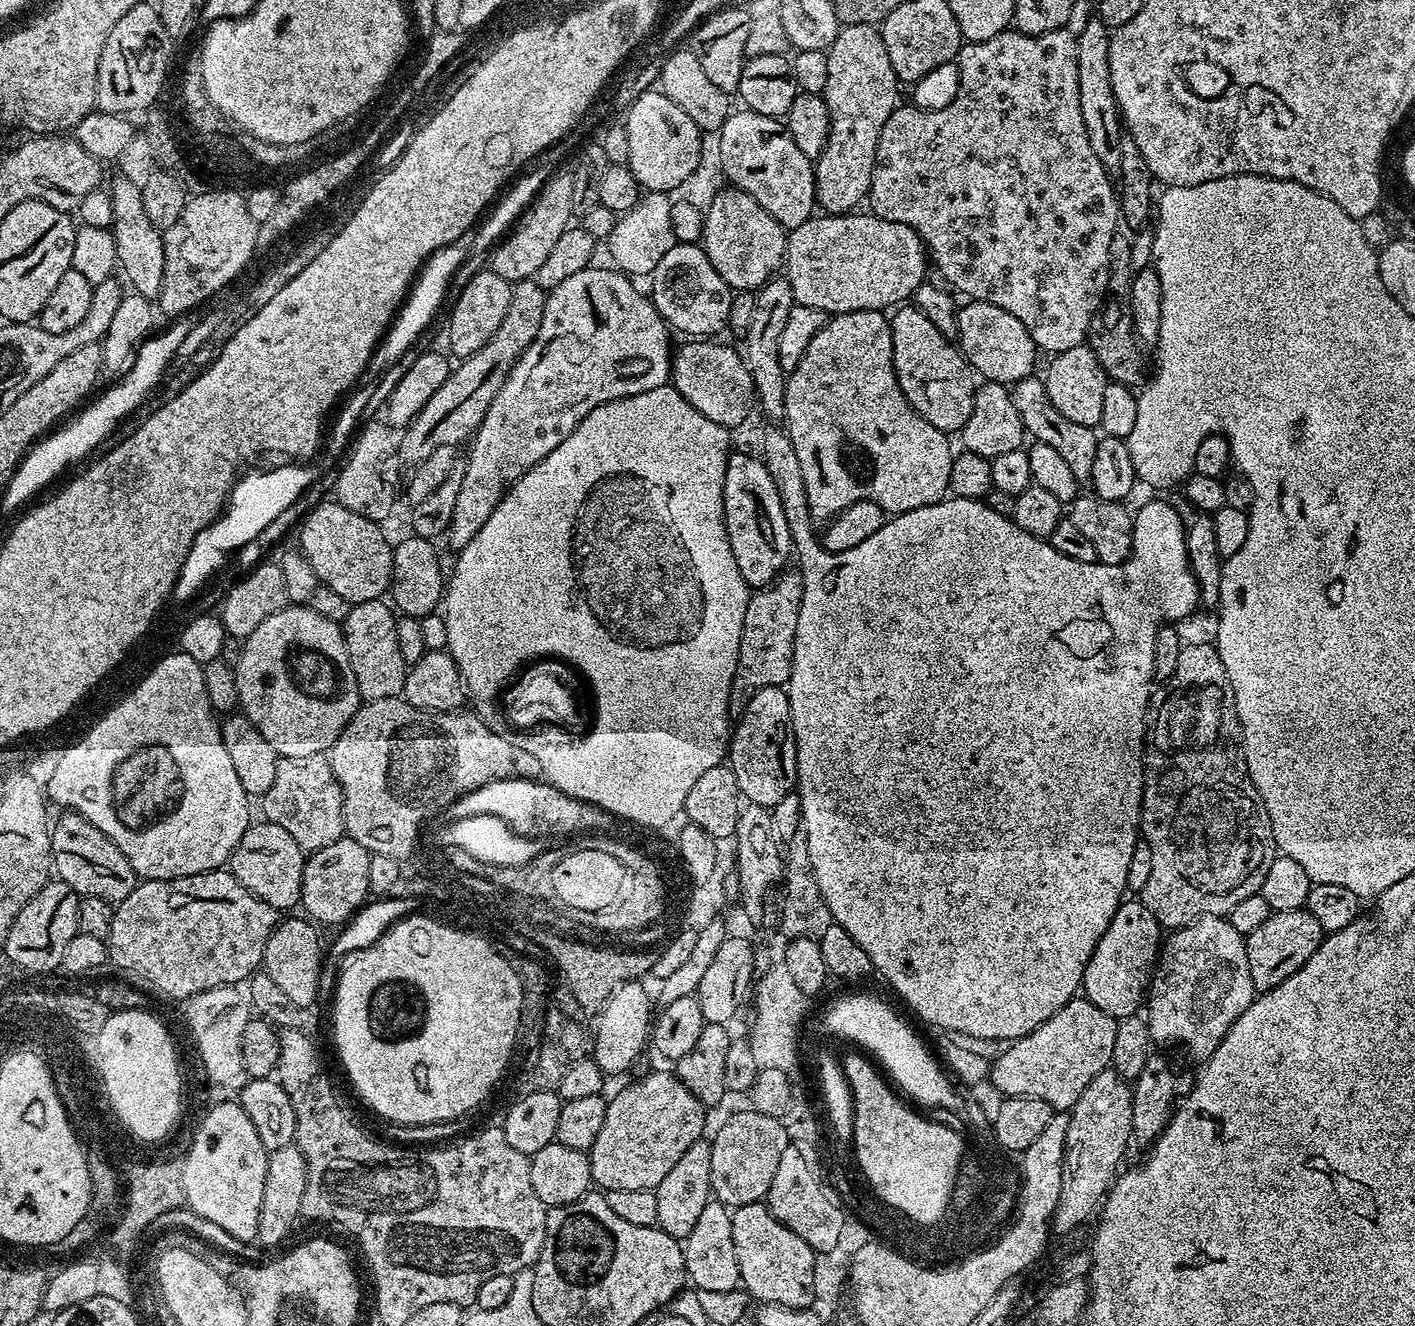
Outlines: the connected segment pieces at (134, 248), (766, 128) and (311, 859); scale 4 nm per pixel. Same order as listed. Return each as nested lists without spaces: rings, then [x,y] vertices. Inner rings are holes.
[[[116,174],[110,187],[112,197],[112,227],[116,243],[116,258],[123,279],[132,283],[131,291],[137,296],[156,298],[160,295],[164,273],[164,237],[160,229],[147,218],[143,206],[143,194],[128,176]]]
[[[747,110],[733,111],[718,133],[718,164],[724,167],[728,175],[727,183],[731,187],[750,194],[766,214],[770,214],[783,226],[791,230],[802,226],[802,222],[812,219],[816,203],[816,174],[813,161],[802,150],[798,150],[798,142],[788,133],[787,127],[777,117],[763,116]]]
[[[345,834],[339,840],[330,842],[330,846],[311,853],[305,859],[300,904],[309,912],[307,915],[317,925],[338,924],[337,926],[340,926],[350,921],[366,904],[370,896],[369,882],[370,854],[362,845]]]

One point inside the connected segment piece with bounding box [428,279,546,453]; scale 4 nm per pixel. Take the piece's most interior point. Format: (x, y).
(494, 362)

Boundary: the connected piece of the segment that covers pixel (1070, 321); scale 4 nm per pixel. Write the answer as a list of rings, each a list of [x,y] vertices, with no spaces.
[[[1063,27],[1041,36],[1027,36],[1025,32],[1005,30],[994,38],[986,38],[986,42],[965,43],[958,57],[958,94],[954,102],[950,102],[950,106],[942,106],[942,110],[933,112],[915,106],[897,106],[890,118],[886,118],[886,126],[882,126],[882,138],[878,138],[876,164],[872,167],[872,184],[866,197],[867,203],[872,203],[871,215],[890,222],[902,222],[920,235],[925,245],[930,246],[930,260],[935,271],[945,274],[956,272],[954,288],[956,284],[955,291],[961,297],[968,296],[964,298],[969,301],[981,300],[1014,314],[1014,318],[1018,318],[1022,326],[1026,326],[1037,349],[1041,353],[1048,352],[1047,354],[1065,352],[1085,343],[1109,291],[1110,242],[1118,233],[1116,220],[1118,224],[1121,219],[1113,177],[1094,154],[1090,138],[1087,137],[1078,94],[1077,37],[1068,31],[1067,27]]]

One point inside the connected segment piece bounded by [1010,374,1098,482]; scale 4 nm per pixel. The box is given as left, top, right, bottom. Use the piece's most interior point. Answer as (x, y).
(1077, 444)

